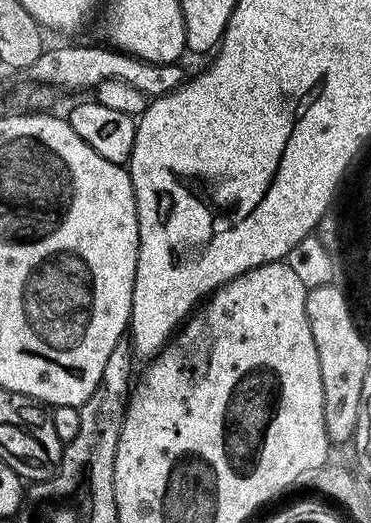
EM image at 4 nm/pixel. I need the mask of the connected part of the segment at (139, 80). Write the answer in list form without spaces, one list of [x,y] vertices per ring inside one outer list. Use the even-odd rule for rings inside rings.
[[[60,46],[47,47],[38,60],[28,69],[35,83],[48,85],[60,90],[80,90],[96,86],[106,80],[120,80],[148,94],[149,97],[162,96],[185,83],[186,73],[179,63],[148,63],[138,57],[129,56],[117,49],[105,46]]]

